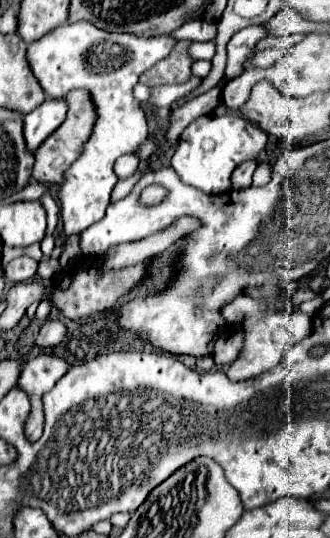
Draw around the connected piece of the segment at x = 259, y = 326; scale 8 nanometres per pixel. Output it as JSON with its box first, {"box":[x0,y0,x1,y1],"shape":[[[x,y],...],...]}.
{"box":[227,311,311,381],"shape":[[[293,311],[293,313],[267,313],[263,319],[255,321],[255,323],[245,323],[245,345],[241,355],[229,365],[227,369],[227,377],[231,381],[243,381],[243,379],[251,379],[255,375],[261,375],[263,371],[271,371],[271,367],[277,367],[285,355],[285,351],[291,345],[297,345],[299,341],[303,341],[307,335],[311,335],[311,317],[301,313],[301,311]]]}

